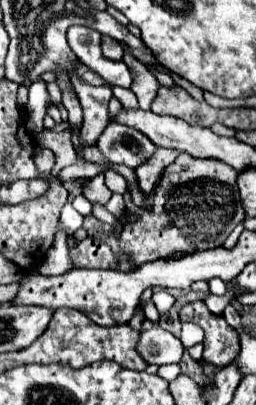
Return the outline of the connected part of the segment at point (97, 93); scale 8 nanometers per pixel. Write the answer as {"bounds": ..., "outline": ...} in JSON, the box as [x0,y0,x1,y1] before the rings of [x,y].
{"bounds":[71,70,113,144],"outline":[[[75,70],[71,72],[71,82],[73,82],[73,88],[79,96],[81,106],[83,106],[83,120],[85,122],[81,128],[81,138],[87,144],[97,142],[97,138],[105,130],[105,126],[109,124],[107,104],[109,104],[113,92],[108,84],[99,87],[85,84],[83,80],[79,80]]]}

